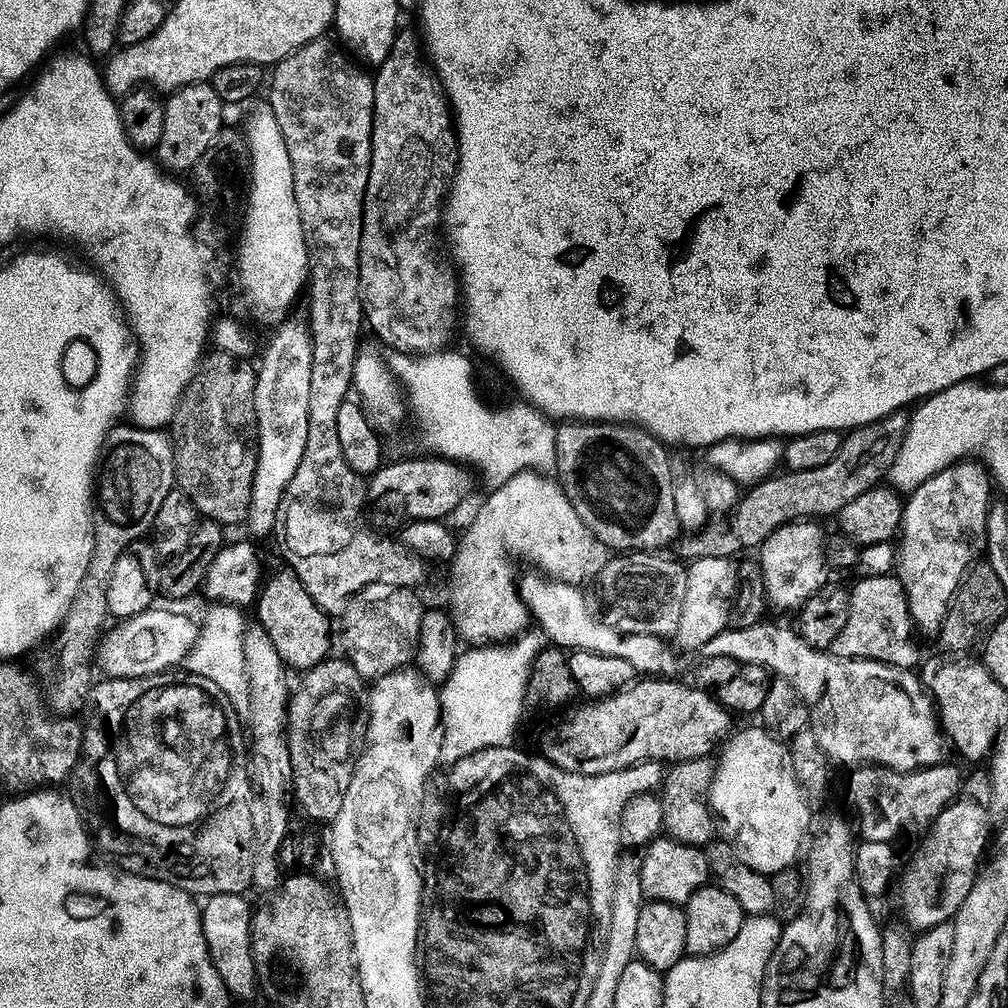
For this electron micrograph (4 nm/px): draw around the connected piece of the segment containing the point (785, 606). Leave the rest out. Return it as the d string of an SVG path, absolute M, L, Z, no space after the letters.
M795 522L788 523L776 532L770 534L766 538L763 545L758 549L758 567L761 575L764 577L765 594L767 603L774 609L781 608L784 612L799 613L806 602L810 602L810 598L814 598L814 594L818 594L818 590L822 590L824 585L829 583L830 567L825 556L826 532L819 528L816 522Z

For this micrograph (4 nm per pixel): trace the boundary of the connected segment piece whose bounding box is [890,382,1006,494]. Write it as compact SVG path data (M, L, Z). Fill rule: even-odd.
M965 382L956 384L953 388L947 388L945 392L939 392L936 396L929 396L915 409L916 416L914 412L911 417L908 437L904 440L902 450L896 455L896 463L890 469L891 487L904 494L914 493L928 479L934 478L940 471L946 470L956 461L975 457L978 434L983 434L987 428L993 427L994 422L1000 421L1002 398L1005 395L1005 389L987 388L984 382Z

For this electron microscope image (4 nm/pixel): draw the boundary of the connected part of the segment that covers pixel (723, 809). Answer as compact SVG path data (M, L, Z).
M763 726L737 731L723 745L712 783L711 808L728 831L741 856L769 878L797 867L800 851L809 843L813 805L796 773L789 745Z

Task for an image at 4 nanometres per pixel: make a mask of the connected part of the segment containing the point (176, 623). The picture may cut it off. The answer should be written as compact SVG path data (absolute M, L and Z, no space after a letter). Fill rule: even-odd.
M159 610L143 612L115 626L117 628L103 637L98 648L98 664L104 667L103 675L113 680L144 680L147 676L179 669L176 667L187 661L198 635L197 621L195 624L188 616Z

